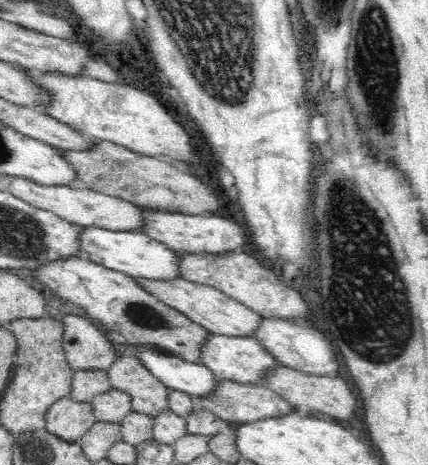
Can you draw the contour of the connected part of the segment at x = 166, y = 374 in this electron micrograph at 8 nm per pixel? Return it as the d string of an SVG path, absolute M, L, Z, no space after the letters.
M127 345L128 353L140 358L140 361L166 387L184 391L191 396L206 397L216 391L214 372L204 364L190 363L173 355L164 355L145 347Z

